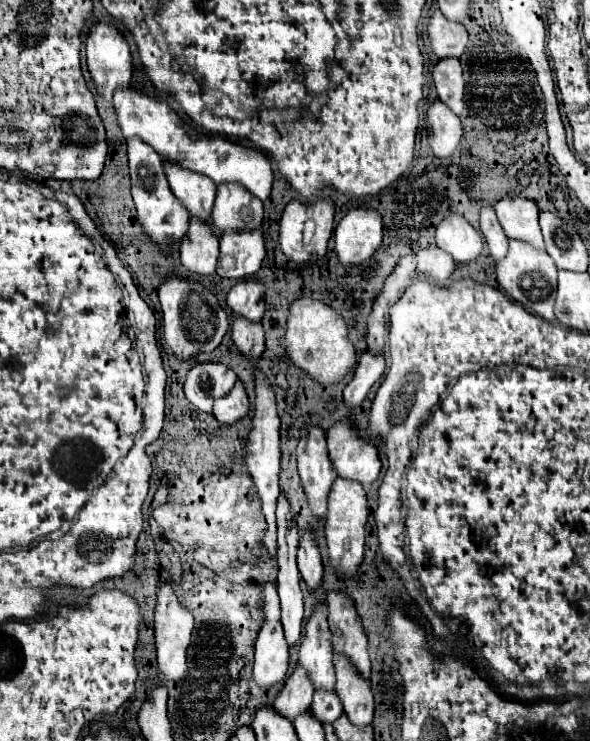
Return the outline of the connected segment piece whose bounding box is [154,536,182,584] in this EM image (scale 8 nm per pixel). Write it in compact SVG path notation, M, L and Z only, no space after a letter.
M162 536L156 538L154 542L156 542L156 550L158 550L158 554L160 554L160 566L162 566L162 570L168 574L168 578L170 578L172 582L180 584L182 566L180 566L180 558L178 558L176 550L170 546L170 542L162 540Z

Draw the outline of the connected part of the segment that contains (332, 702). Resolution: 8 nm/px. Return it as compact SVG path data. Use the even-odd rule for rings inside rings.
M316 690L312 700L312 714L322 722L334 722L342 714L342 702L334 690Z

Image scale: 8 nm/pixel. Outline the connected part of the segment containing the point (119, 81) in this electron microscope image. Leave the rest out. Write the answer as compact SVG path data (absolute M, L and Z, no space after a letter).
M96 22L86 38L88 70L104 100L112 102L116 86L128 86L132 78L132 58L126 38L114 24Z

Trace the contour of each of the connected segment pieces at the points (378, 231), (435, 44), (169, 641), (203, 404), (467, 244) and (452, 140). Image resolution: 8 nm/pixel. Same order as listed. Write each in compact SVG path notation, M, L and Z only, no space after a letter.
M352 208L334 230L336 254L342 264L360 264L382 244L382 216L376 210Z
M436 10L428 22L428 40L438 58L462 56L468 44L468 32L460 22L450 22L440 10Z
M160 580L158 584L158 600L156 600L156 610L154 610L154 632L156 632L156 650L158 650L158 666L160 674L164 674L166 680L180 680L186 674L186 650L190 646L190 634L194 628L194 618L188 608L184 608L176 594L174 588L168 580Z
M198 362L190 368L184 382L186 398L202 412L212 412L216 398L226 396L238 376L220 362Z
M450 214L436 226L434 240L438 248L452 254L456 262L470 262L482 252L482 236L462 216Z
M432 100L428 108L428 142L438 158L450 158L462 138L460 118L442 102Z

